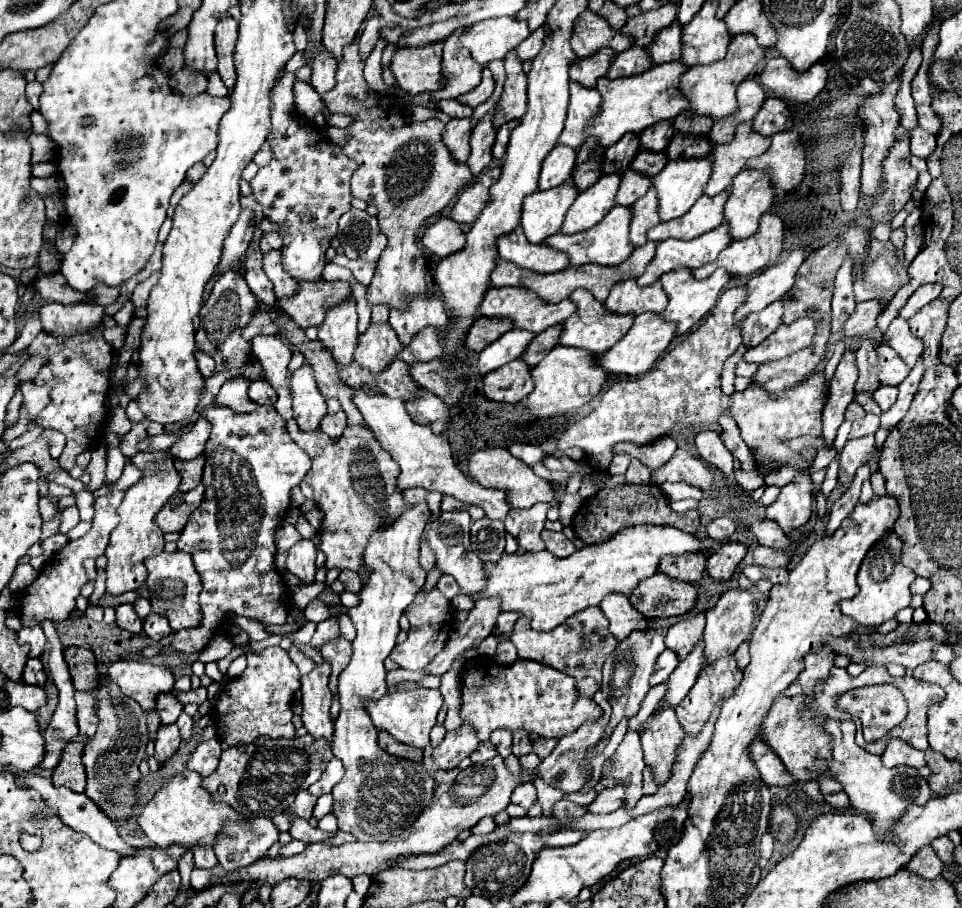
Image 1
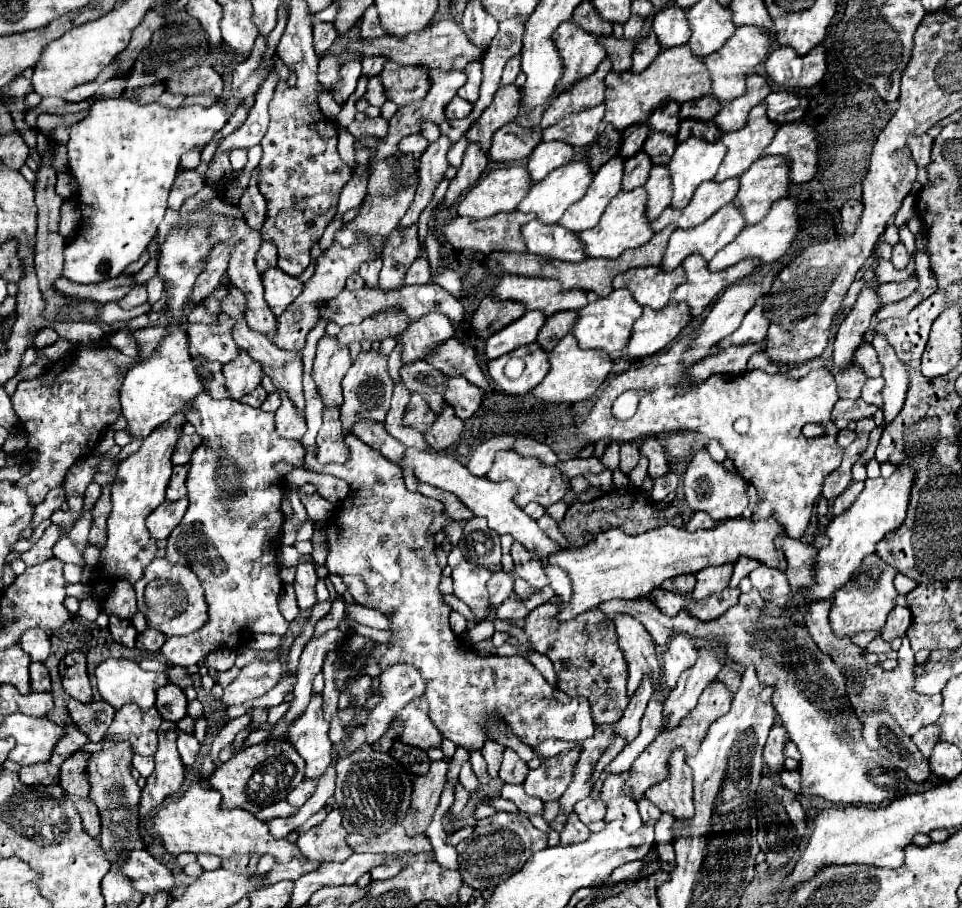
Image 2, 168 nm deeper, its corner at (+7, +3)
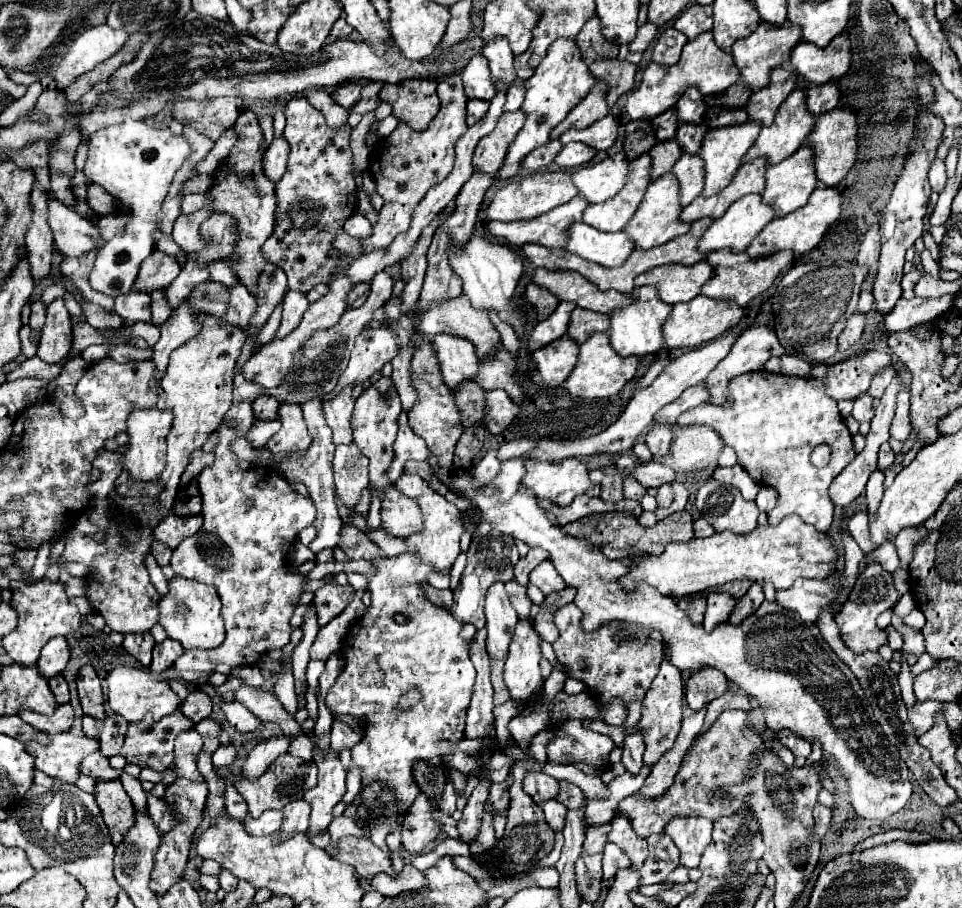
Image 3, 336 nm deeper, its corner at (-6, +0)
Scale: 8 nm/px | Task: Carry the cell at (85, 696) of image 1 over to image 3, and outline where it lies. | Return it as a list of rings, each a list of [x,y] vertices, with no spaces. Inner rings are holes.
[[[118,714],[106,716],[104,720],[92,718],[92,716],[84,716],[82,718],[82,726],[84,726],[84,734],[88,738],[96,738],[100,742],[100,754],[110,758],[114,754],[118,754],[122,742],[124,742],[124,734],[126,734],[126,720]]]

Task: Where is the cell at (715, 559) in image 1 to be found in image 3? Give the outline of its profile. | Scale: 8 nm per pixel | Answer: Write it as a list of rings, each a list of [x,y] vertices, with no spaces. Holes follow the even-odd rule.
[[[710,592],[708,594],[708,608],[704,614],[704,628],[712,630],[718,622],[726,622],[734,604],[736,604],[734,596],[730,596],[726,592]]]

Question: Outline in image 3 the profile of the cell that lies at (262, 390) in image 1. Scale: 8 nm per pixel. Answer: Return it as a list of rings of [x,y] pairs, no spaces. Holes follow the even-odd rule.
[[[270,394],[258,396],[252,406],[254,406],[254,418],[258,418],[258,420],[274,420],[278,416],[278,408],[280,408],[276,398]]]

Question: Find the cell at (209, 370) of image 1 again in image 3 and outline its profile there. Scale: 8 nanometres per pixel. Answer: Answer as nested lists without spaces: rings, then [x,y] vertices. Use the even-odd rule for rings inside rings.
[[[244,400],[234,402],[232,408],[228,410],[226,418],[238,418],[238,424],[242,426],[242,430],[248,430],[248,428],[252,426],[252,422],[254,422],[254,420],[252,420],[252,418],[254,418],[254,414],[252,414],[252,404],[250,404],[250,402],[244,402]]]

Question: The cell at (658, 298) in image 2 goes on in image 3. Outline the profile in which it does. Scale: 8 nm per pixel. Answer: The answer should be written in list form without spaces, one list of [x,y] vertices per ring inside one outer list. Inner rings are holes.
[[[706,260],[682,266],[682,264],[666,264],[652,268],[640,276],[636,276],[634,286],[652,284],[658,290],[658,298],[666,304],[688,302],[700,294],[700,288],[712,278],[710,264]]]

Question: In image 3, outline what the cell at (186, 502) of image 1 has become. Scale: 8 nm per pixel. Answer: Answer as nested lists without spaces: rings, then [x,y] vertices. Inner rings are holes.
[[[170,512],[154,528],[154,538],[164,542],[168,548],[174,550],[184,538],[196,534],[200,526],[202,526],[202,514],[196,514],[196,516],[176,516],[174,512]]]

